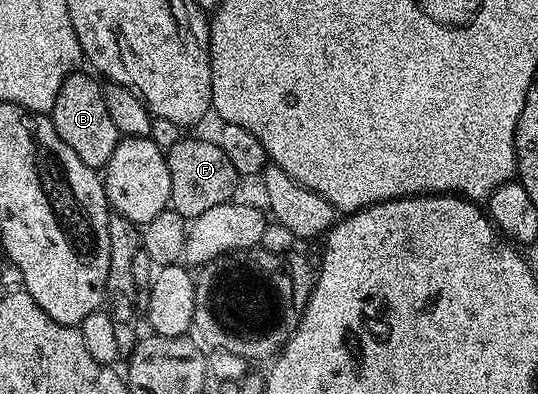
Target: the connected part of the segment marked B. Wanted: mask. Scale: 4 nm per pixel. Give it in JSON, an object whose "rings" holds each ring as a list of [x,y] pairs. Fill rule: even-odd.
{"rings":[[[75,71],[67,75],[48,116],[56,127],[56,135],[64,139],[64,143],[72,147],[72,151],[76,151],[80,159],[84,159],[86,166],[95,171],[102,171],[112,159],[112,153],[116,151],[120,134],[116,123],[112,123],[112,118],[108,115],[103,82],[89,72],[82,72]]]}

